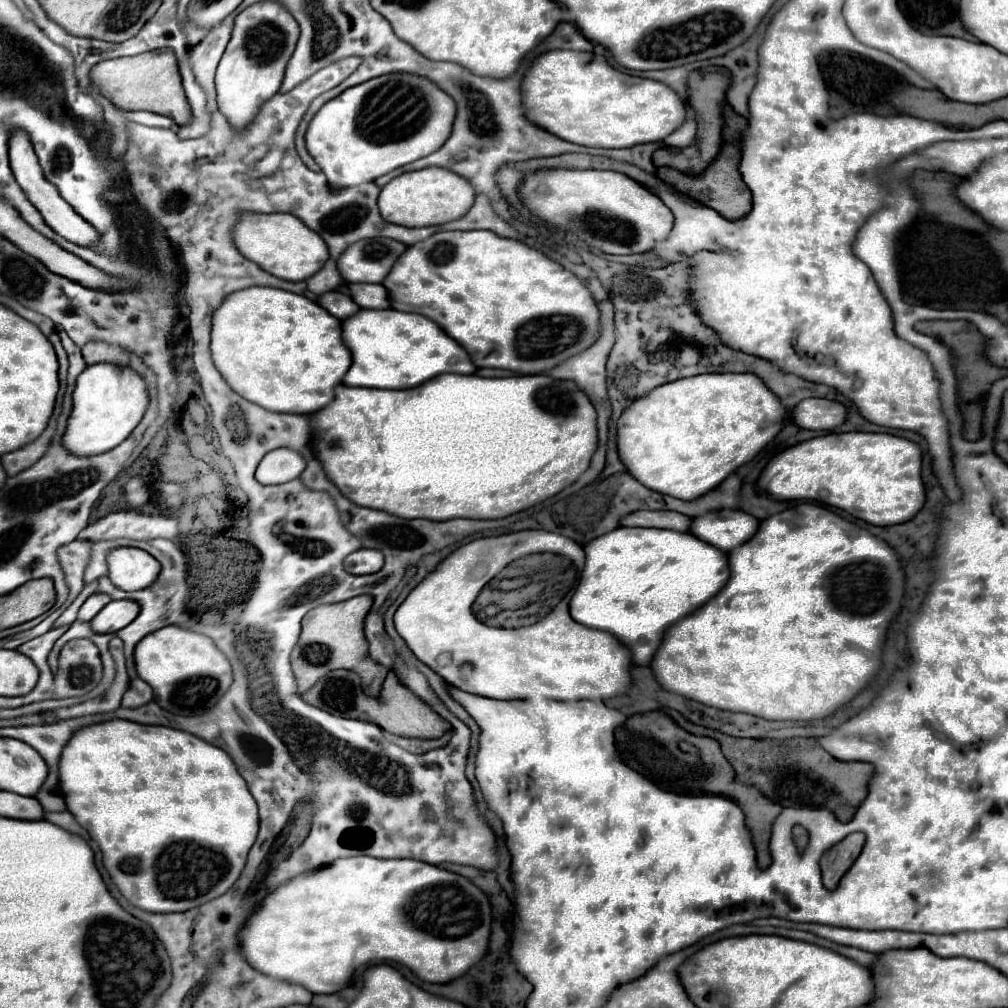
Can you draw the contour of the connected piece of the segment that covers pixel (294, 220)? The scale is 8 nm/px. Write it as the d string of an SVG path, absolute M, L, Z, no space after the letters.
M241 212L239 220L231 230L233 244L245 258L255 264L263 264L261 268L277 278L299 282L311 278L315 272L323 268L329 258L327 246L321 236L309 230L297 216L275 212L275 214L255 214L255 212Z

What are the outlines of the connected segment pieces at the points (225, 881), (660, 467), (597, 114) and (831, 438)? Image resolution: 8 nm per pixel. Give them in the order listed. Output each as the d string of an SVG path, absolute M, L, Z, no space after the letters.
M117 718L117 720L91 724L91 726L77 730L77 734L73 734L73 738L69 738L69 742L65 744L65 750L61 754L59 788L65 798L67 810L89 832L89 836L99 844L99 848L103 852L103 864L105 864L111 880L119 888L119 892L133 906L147 910L147 912L185 912L185 910L191 910L195 906L201 906L201 904L225 894L241 876L241 870L245 868L247 854L255 842L257 828L259 828L257 802L251 796L245 780L237 772L235 762L227 756L227 752L189 732L167 728L167 726L145 726L145 724Z
M701 374L701 376L691 376L691 378L681 378L663 386L653 388L649 394L635 398L621 414L621 418L617 420L617 452L625 464L625 468L629 470L629 474L633 474L633 478L637 478L643 486L649 486L655 492L661 494L669 494L673 498L681 498L681 500L695 500L699 496L703 496L705 492L713 490L715 486L719 486L731 472L735 472L741 464L749 462L767 442L771 442L779 430L783 426L783 406L777 400L777 396L773 392L767 390L767 386L753 374Z
M549 50L539 54L523 76L521 98L529 122L539 124L561 140L595 148L629 148L635 144L657 142L667 138L685 120L685 104L669 86L619 72L611 68L603 56L593 52Z
M831 432L785 448L769 460L757 486L775 500L815 500L873 526L907 522L925 502L919 446L899 436L873 432Z

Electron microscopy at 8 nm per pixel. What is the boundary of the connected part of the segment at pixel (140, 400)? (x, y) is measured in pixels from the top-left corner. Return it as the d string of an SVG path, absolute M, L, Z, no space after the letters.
M115 364L87 366L77 378L77 388L73 392L73 410L67 420L67 430L61 436L65 450L77 456L89 456L119 446L119 442L125 440L141 422L147 402L147 384L131 368L119 368Z

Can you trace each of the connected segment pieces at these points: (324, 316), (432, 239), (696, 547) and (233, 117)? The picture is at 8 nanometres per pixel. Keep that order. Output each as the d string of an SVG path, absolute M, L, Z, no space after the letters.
M251 286L233 292L213 314L211 360L229 386L245 400L271 412L313 414L333 402L333 388L349 370L349 350L341 340L341 320L321 310L317 302L279 288Z
M471 230L471 232L437 232L433 236L429 236L423 242L417 242L413 246L409 246L405 250L405 254L401 254L401 258L395 262L393 270L387 274L383 286L389 292L389 302L393 310L401 310L401 312L417 312L421 316L427 316L429 320L433 320L435 324L439 324L445 334L449 334L457 344L461 344L467 354L471 356L473 364L477 368L505 368L505 370L513 370L519 374L539 374L545 372L553 366L557 366L559 362L571 358L573 354L579 354L581 350L589 348L599 334L599 310L597 304L593 302L593 296L589 294L587 286L569 270L565 270L561 264L557 264L555 260L547 258L545 254L525 246L523 242L517 240L507 240L501 238L489 230Z
M623 528L587 542L581 582L571 598L571 616L625 642L635 666L649 666L663 632L701 608L729 580L727 554L689 532Z
M261 2L245 8L235 18L233 36L217 68L217 106L233 130L245 130L253 124L263 102L281 88L285 66L295 50L299 26L295 18L277 2Z

